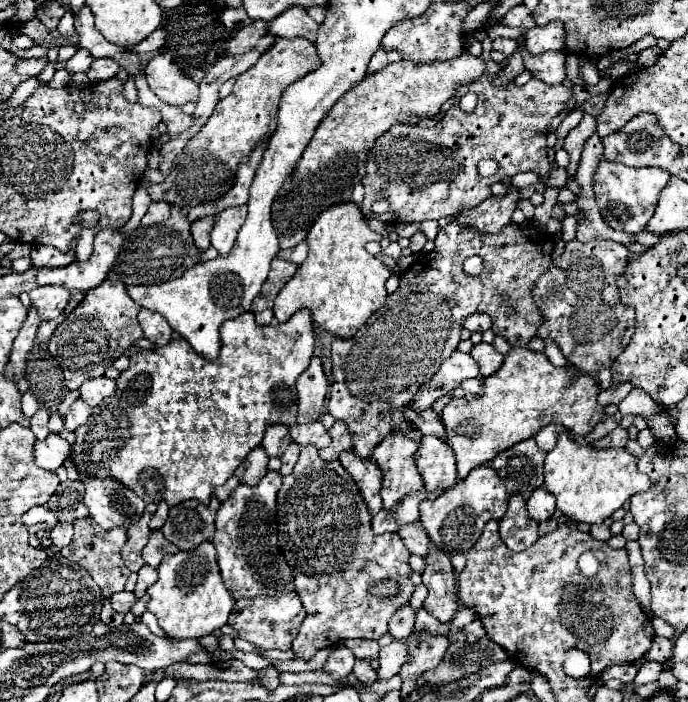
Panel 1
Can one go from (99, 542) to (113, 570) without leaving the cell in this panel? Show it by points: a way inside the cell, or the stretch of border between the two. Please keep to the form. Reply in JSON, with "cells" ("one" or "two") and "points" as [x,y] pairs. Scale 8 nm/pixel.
{"cells":"one","points":[[103,558]]}

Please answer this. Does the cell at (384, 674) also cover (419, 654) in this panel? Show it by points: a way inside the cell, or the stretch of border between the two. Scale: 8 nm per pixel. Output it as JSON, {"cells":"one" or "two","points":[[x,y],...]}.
{"cells":"two","points":[[398,674],[400,672],[401,666],[409,659],[407,641],[405,640]]}

